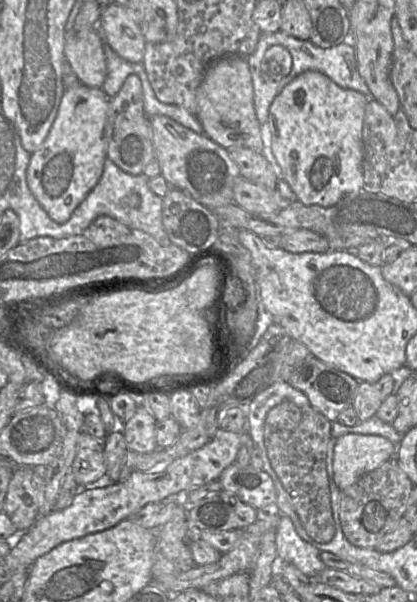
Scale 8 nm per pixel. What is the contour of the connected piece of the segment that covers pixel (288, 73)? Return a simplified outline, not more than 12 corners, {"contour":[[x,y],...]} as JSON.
{"contour":[[261,33],[248,58],[258,121],[301,73],[374,100],[355,47]]}

